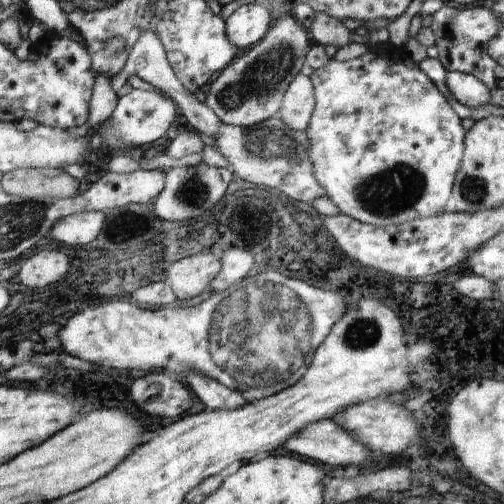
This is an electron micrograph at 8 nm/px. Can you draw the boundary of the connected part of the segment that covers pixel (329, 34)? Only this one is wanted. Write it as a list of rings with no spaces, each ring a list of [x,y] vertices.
[[[317,12],[314,16],[311,27],[312,38],[319,45],[333,44],[338,48],[350,43],[350,34],[344,24],[337,18],[323,12]]]

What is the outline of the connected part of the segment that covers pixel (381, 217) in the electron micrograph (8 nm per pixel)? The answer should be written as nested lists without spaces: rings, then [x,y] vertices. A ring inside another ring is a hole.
[[[368,48],[358,58],[346,62],[330,59],[322,68],[313,71],[309,79],[312,81],[315,92],[315,107],[307,129],[304,131],[309,140],[307,155],[312,161],[316,180],[323,185],[327,197],[339,208],[340,213],[351,216],[354,220],[364,224],[388,227],[436,215],[446,206],[446,202],[451,198],[456,172],[460,168],[460,161],[463,157],[464,130],[460,126],[460,118],[456,116],[448,100],[438,92],[434,82],[422,70],[418,70],[418,63],[414,64],[406,54],[396,60],[386,58],[386,56],[380,58],[380,56],[374,56],[372,49]]]

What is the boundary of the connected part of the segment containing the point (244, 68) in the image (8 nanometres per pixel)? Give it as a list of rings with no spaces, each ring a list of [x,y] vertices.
[[[282,15],[254,47],[238,54],[228,68],[212,83],[206,104],[224,123],[248,130],[267,118],[276,116],[288,85],[302,68],[308,54],[308,36],[294,15]]]

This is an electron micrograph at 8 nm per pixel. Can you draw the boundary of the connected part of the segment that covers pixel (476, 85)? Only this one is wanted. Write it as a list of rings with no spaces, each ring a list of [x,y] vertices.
[[[447,71],[445,80],[448,90],[460,104],[471,109],[489,103],[491,92],[478,77],[458,71]]]

